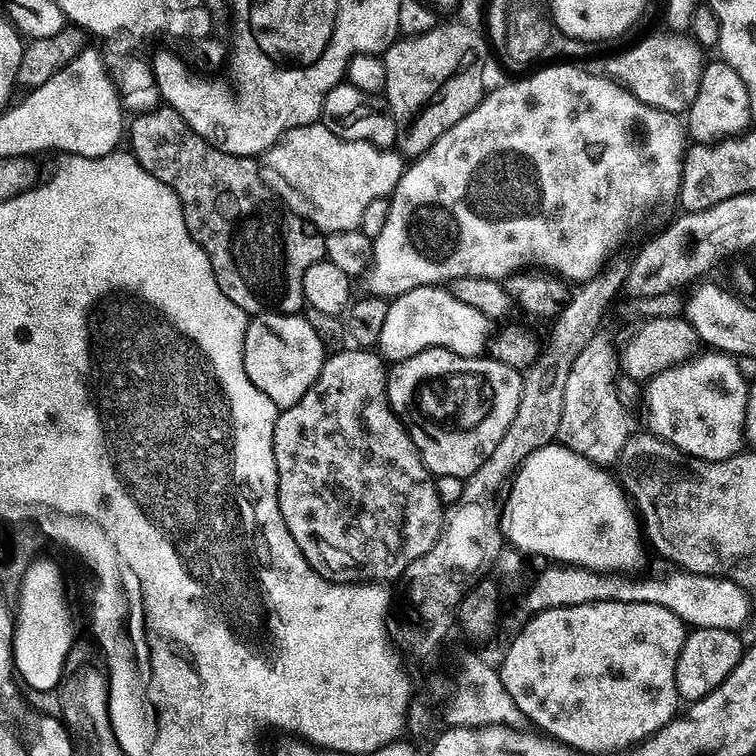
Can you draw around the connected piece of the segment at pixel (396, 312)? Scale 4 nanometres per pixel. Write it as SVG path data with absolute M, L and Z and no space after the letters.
M435 284L418 286L414 290L406 290L401 296L391 297L386 310L386 323L382 326L378 352L388 362L414 358L414 354L427 348L445 348L459 356L479 356L485 351L490 337L488 327L488 317L474 310L474 306L466 306L466 302L458 302L458 298L454 298L454 294L447 287Z

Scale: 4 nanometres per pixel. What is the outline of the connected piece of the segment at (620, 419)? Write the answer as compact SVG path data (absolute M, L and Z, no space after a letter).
M602 336L591 339L579 354L571 366L571 372L566 378L565 393L563 394L562 417L558 426L557 443L566 445L568 449L574 450L579 456L584 457L592 464L599 467L609 467L622 452L622 447L632 434L630 424L620 400L612 389L612 382L618 376L618 358L614 356L613 350L608 346Z

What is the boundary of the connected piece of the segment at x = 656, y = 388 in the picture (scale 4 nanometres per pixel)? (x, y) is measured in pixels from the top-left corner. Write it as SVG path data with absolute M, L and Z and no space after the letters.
M704 350L680 364L654 373L644 388L644 408L648 411L647 431L673 444L680 452L696 460L725 460L737 455L745 447L744 419L748 401L749 381L742 378L735 359L727 352Z

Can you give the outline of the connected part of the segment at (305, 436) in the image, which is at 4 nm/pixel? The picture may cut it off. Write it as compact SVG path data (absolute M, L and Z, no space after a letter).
M348 346L343 350L333 351L325 359L314 386L310 386L310 390L306 390L306 394L302 394L302 398L298 398L298 402L294 402L294 406L283 409L277 415L274 426L274 462L278 466L278 506L282 510L286 530L290 530L294 542L298 542L298 550L302 550L306 562L310 562L312 568L317 569L320 575L330 581L337 579L336 564L338 567L344 568L343 579L348 582L355 581L358 577L356 575L360 575L359 579L364 582L399 581L403 577L406 566L410 566L410 562L414 562L414 558L422 558L422 554L426 554L426 550L430 550L430 546L434 546L434 542L440 536L441 528L444 527L446 508L438 498L436 481L422 462L404 424L397 418L390 406L386 364L375 351Z

